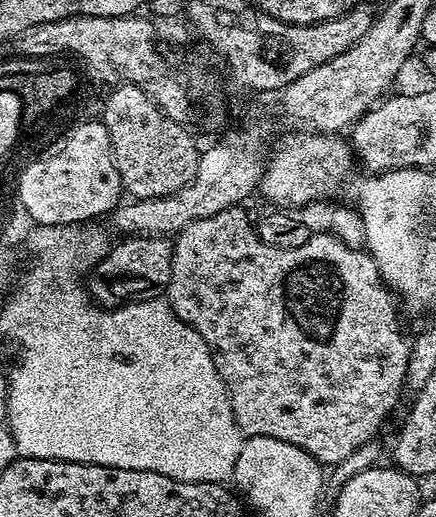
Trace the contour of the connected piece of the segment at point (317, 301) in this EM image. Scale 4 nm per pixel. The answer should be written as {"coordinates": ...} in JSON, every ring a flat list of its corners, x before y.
{"coordinates":[[232,205,223,211,215,211,215,215,207,215,205,219,187,223,187,227,176,234,167,304,173,308,176,317,183,319,183,323,203,335,211,351,211,359,229,390,233,417,246,438,270,436,271,439,283,440,309,452,323,466,332,467,378,436,377,432,384,427,385,420,400,403,401,392,406,392,405,368,409,365,411,341,410,338,405,338,405,333,401,330,401,317,397,314,398,302,393,290,382,279,375,259,365,249,347,247,347,243,330,233,312,234,307,243,303,243,303,247,271,247,271,243,263,243,263,239,259,239,254,222,251,217,249,221,243,210,241,205]]}

